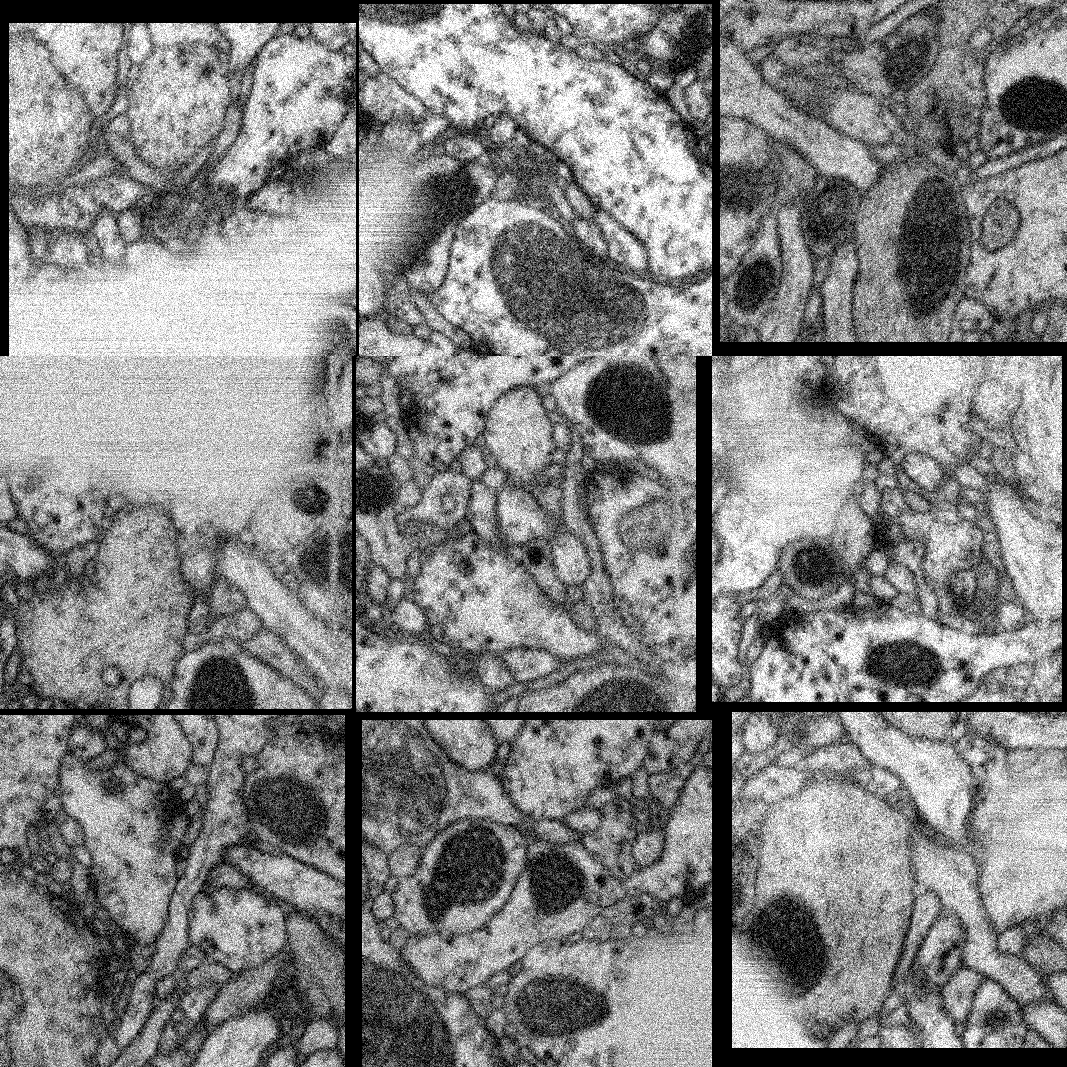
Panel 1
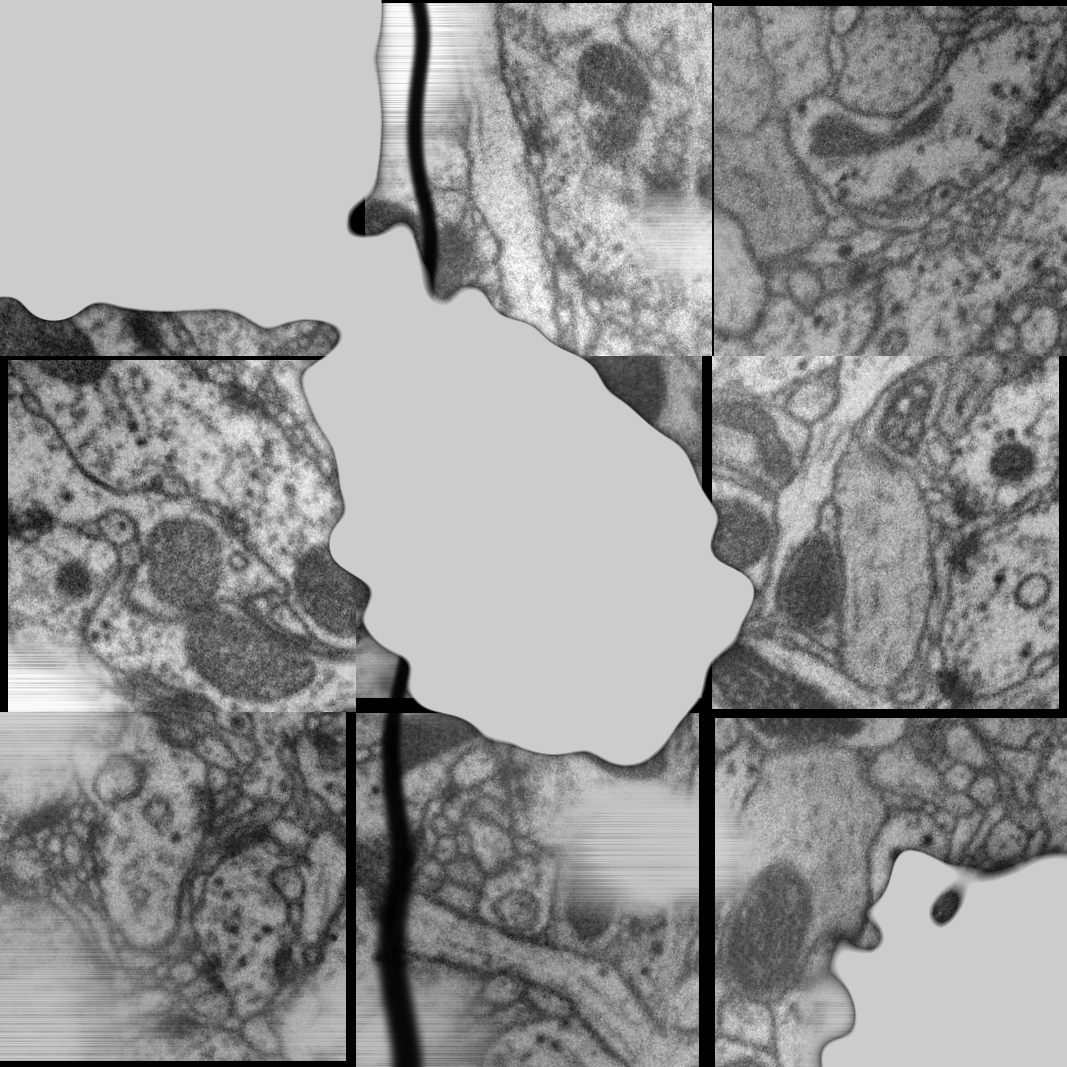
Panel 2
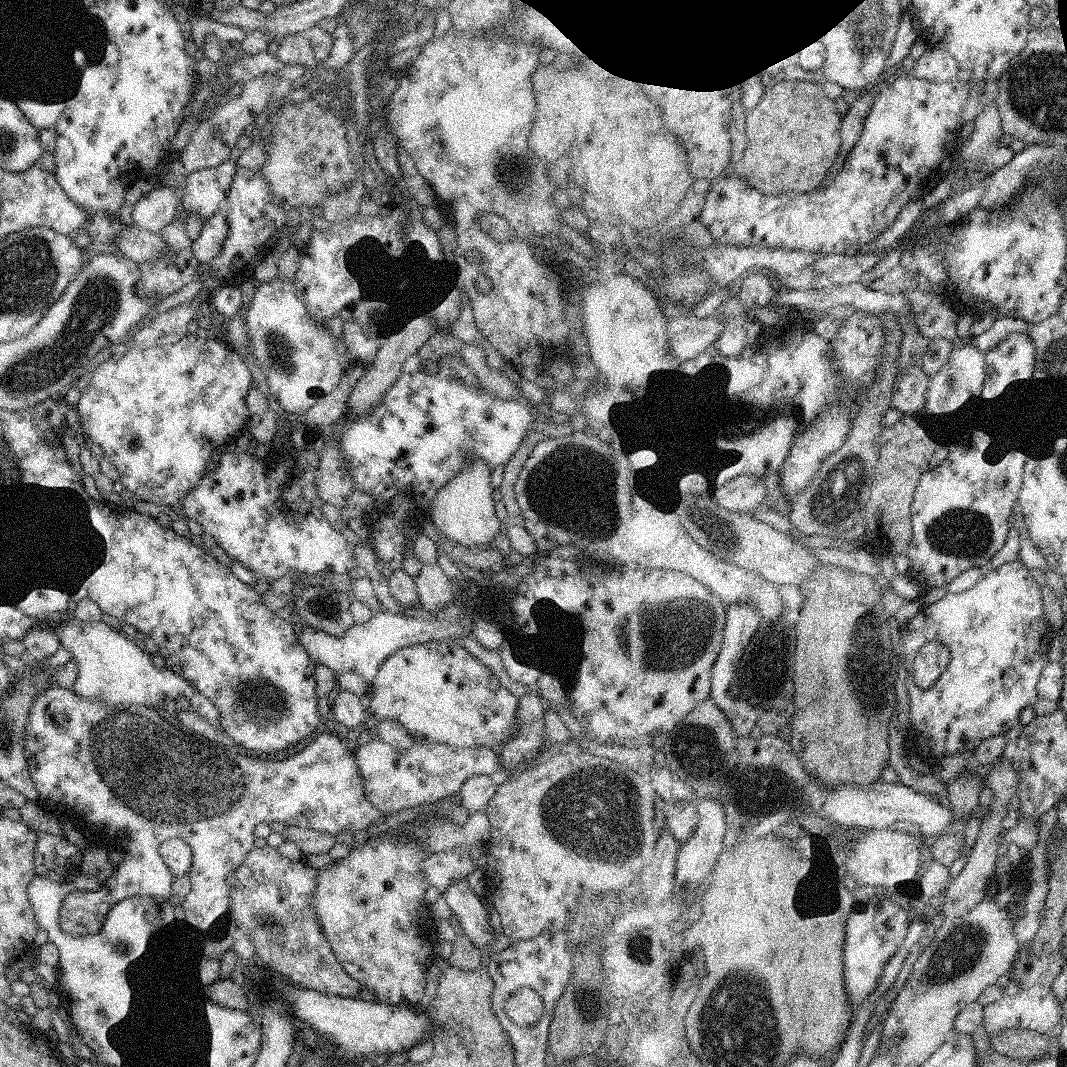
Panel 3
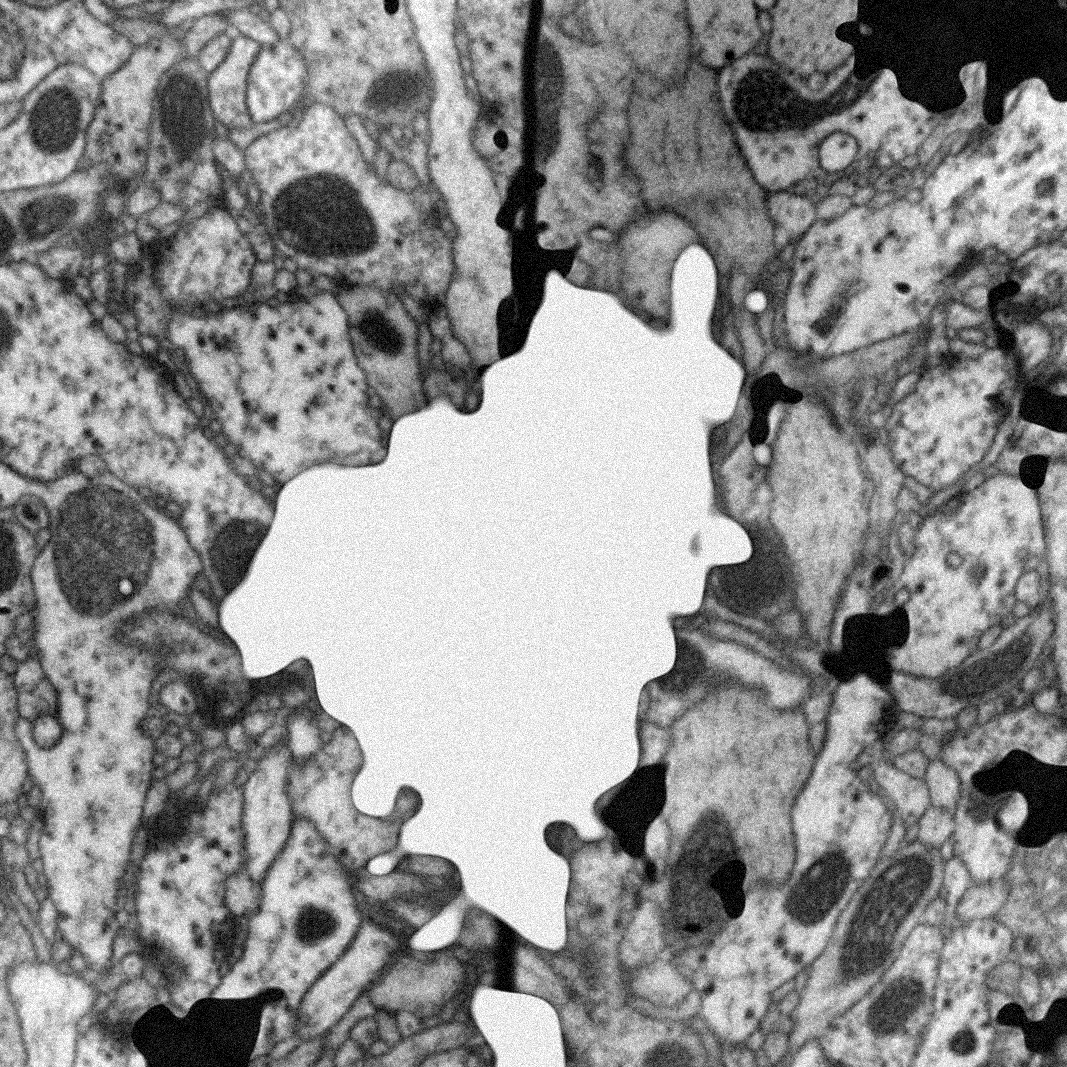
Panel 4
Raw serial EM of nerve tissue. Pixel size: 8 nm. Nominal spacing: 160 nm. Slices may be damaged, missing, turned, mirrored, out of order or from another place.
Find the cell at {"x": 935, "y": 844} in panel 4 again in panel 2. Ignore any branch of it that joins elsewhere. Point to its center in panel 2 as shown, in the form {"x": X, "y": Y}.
{"x": 1008, "y": 841}

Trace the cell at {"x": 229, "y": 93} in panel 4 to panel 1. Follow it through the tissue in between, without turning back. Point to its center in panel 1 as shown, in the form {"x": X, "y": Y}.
{"x": 666, "y": 787}

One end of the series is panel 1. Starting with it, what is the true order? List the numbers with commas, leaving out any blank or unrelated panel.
1, 3, 2, 4

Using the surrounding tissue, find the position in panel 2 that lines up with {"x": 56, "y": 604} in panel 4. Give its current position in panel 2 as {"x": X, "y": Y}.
{"x": 135, "y": 623}

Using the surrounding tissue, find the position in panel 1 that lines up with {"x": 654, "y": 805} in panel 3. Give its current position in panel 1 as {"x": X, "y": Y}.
{"x": 341, "y": 360}

